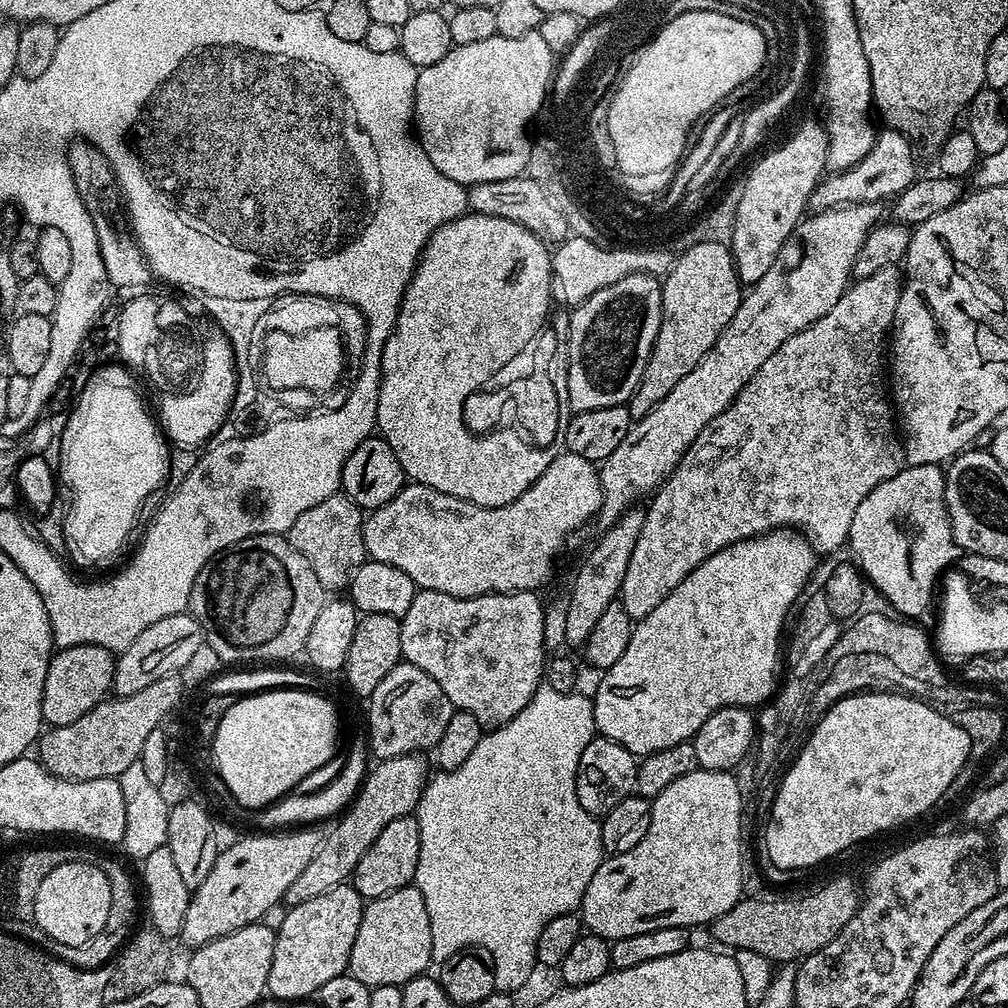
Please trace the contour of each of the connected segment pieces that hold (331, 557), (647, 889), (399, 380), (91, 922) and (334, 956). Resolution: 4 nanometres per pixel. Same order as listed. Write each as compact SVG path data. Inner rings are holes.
M330 494L318 506L310 506L310 510L302 510L298 514L298 522L290 526L286 539L294 550L298 550L310 562L314 574L318 574L318 582L326 590L349 587L352 573L356 567L364 563L364 521L365 513L357 508L353 500L343 494Z
M697 770L678 778L662 794L658 794L652 801L652 813L650 814L650 830L634 850L626 850L617 856L608 856L600 863L598 870L594 870L594 878L590 878L590 886L586 886L586 894L582 898L578 912L582 917L582 924L591 935L600 936L609 942L618 938L630 938L630 934L650 934L650 930L666 930L666 926L678 926L695 930L699 924L711 925L722 914L726 914L742 898L740 892L744 888L744 860L740 857L740 815L745 815L744 799L739 793L741 781L735 780L732 772L705 772Z
M469 211L467 214L441 224L439 230L428 240L424 253L416 264L412 280L398 310L398 318L390 338L386 338L386 346L382 350L382 366L380 367L380 389L378 390L378 414L376 415L375 431L388 443L390 450L398 454L398 462L402 462L405 477L413 484L430 486L442 494L450 494L459 500L465 500L478 506L497 508L514 502L536 481L537 473L524 472L528 464L520 456L512 456L512 448L496 438L485 438L471 432L464 424L464 404L473 394L483 388L487 380L491 380L495 372L503 372L515 356L522 351L535 336L539 336L548 320L548 311L554 304L552 287L552 257L550 248L539 236L535 236L526 226L512 222L510 218L496 218L490 214L478 214Z
M73 858L67 860L65 864L57 864L42 882L36 885L36 895L32 898L30 909L31 919L36 919L36 924L53 940L56 944L65 944L68 948L80 948L91 944L94 934L102 930L102 926L110 923L112 915L112 895L110 894L110 882L106 874L100 869L99 863L87 864L84 860Z
M345 882L334 890L326 890L326 894L318 894L318 898L310 898L298 906L288 908L284 921L276 928L274 962L270 962L267 995L274 1000L306 1000L315 997L320 988L330 982L330 978L345 975L348 972L350 950L358 935L358 922L362 922L365 903L358 890L351 883Z

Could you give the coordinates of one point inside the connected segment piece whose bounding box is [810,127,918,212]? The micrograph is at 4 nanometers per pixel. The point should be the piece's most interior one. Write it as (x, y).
(890, 167)

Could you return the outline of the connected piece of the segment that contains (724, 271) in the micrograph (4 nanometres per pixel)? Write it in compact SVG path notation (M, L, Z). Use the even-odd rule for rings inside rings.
M700 238L676 257L676 263L663 277L660 293L660 325L646 370L642 374L636 392L629 398L627 409L633 421L641 420L656 407L698 362L718 342L718 334L726 330L730 318L740 305L742 285L732 262L732 249L719 238Z

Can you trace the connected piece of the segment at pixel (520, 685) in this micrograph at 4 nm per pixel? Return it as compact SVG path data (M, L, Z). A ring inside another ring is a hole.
M438 590L417 591L410 610L400 617L400 655L442 686L442 694L450 698L455 711L474 714L481 729L501 728L534 698L545 679L544 604L538 597L536 592L491 592L474 598L458 598Z

